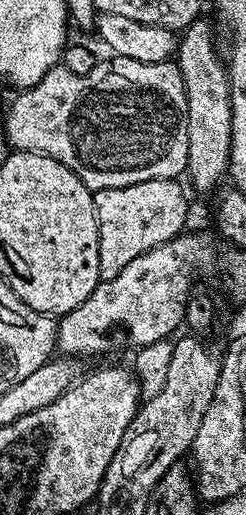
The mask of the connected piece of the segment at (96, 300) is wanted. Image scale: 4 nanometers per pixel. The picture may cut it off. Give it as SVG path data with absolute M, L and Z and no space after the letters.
M182 232L170 242L137 256L119 276L98 282L79 308L58 321L57 350L62 355L86 360L92 354L105 354L115 349L121 342L120 330L133 348L176 335L177 325L185 322L185 305L194 289L193 273L213 254L213 242L207 235L189 233Z

